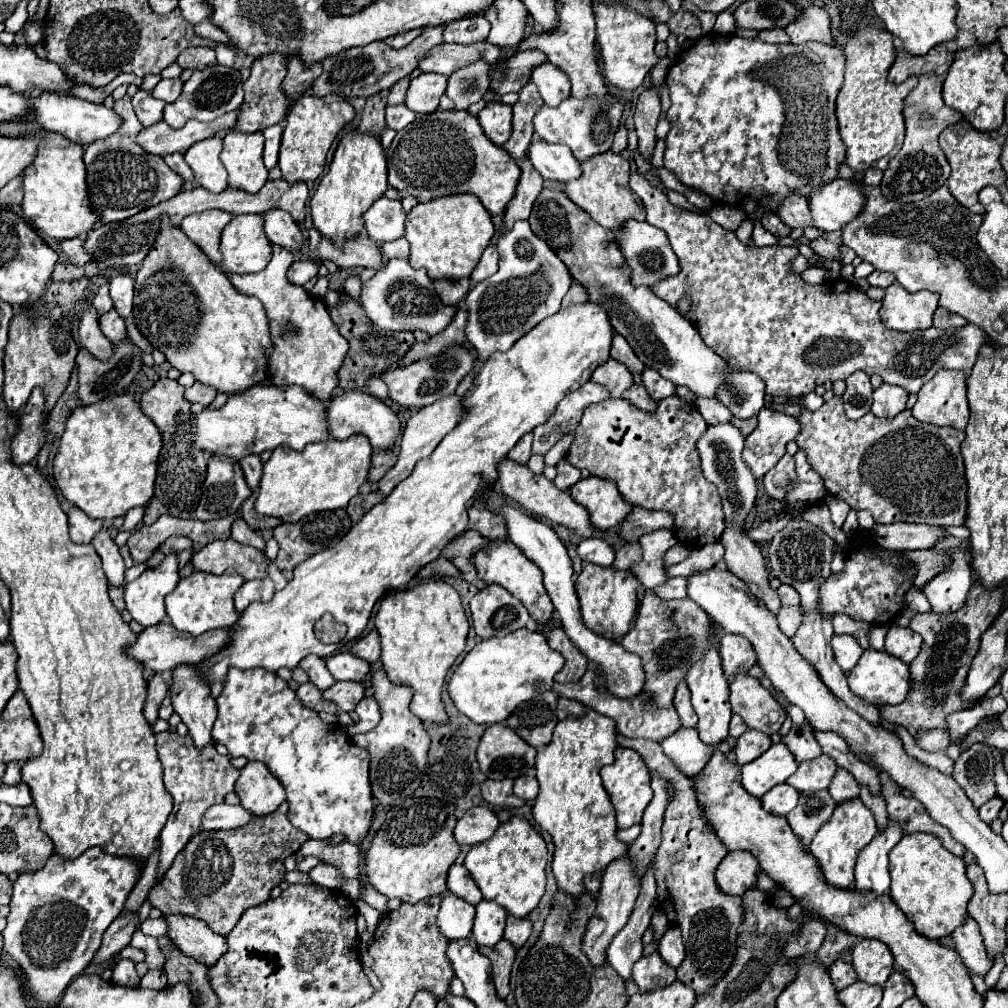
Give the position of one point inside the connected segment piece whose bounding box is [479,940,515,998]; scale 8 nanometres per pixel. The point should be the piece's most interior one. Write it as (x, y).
(501, 955)

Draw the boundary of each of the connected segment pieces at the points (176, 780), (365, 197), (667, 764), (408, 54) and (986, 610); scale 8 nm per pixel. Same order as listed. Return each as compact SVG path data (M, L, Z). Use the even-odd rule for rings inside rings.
M159 732L155 734L157 738L157 752L159 752L159 760L163 764L163 782L165 782L165 788L167 792L173 796L173 812L165 824L165 828L161 830L161 860L159 860L159 878L163 878L163 874L169 870L169 866L173 864L175 856L179 850L185 848L185 844L189 842L189 838L197 832L199 824L201 824L201 818L205 814L205 810L213 804L221 804L225 802L225 794L233 792L235 788L235 780L239 778L239 770L231 766L229 758L223 758L217 750L215 750L215 744L209 742L209 746L205 748L195 748L193 746L193 740L191 736L183 736L179 738L177 732Z
M347 132L335 150L329 172L323 176L317 192L309 202L313 226L323 238L341 248L347 240L353 240L365 228L363 214L379 196L385 194L387 186L387 162L379 138L371 134Z
M617 734L617 744L633 748L641 754L647 768L659 778L665 778L673 788L675 796L665 808L663 816L663 842L655 856L655 878L657 878L657 902L667 914L673 926L679 926L687 946L687 958L677 968L677 980L693 988L697 994L707 992L733 964L737 952L737 928L741 924L741 898L723 894L715 884L715 870L727 856L725 846L707 824L701 814L691 788L691 780L663 754L661 744L653 740L629 740Z
M429 26L423 30L419 38L415 38L405 48L389 48L385 42L373 42L363 48L349 48L349 52L341 52L341 56L329 56L329 60L323 60L323 72L313 82L311 90L315 96L327 96L333 92L343 98L355 96L369 98L381 90L389 90L397 80L417 70L419 58L423 58L433 46L441 42L443 42L441 26Z
M975 580L973 588L969 590L965 608L961 608L959 612L917 614L911 620L909 628L921 634L923 646L921 646L919 656L909 664L911 688L909 688L907 700L903 700L901 704L879 708L883 720L891 724L899 724L907 728L909 734L913 734L917 732L917 728L947 728L945 718L949 714L963 710L963 708L973 708L977 702L961 700L961 688L965 686L971 660L975 658L979 650L981 634L997 618L1003 606L1003 600L1005 600L1005 586L987 590L979 584L979 580Z

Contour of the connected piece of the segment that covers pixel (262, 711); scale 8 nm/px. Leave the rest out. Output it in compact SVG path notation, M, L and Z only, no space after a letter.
M229 668L223 692L217 698L219 716L213 726L213 740L229 750L229 756L245 756L247 760L263 762L271 774L283 784L289 802L289 820L295 828L317 840L327 840L341 834L345 840L359 844L373 818L375 800L369 786L369 752L355 746L341 724L325 724L317 712L299 704L295 692L277 674L257 668L239 670Z

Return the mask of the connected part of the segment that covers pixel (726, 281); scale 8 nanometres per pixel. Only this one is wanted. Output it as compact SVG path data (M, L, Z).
M637 170L631 174L629 186L643 200L647 222L667 232L671 248L681 264L681 272L677 276L661 280L651 290L671 306L677 306L683 296L689 296L691 310L685 314L685 318L697 326L703 342L709 344L709 348L713 348L719 356L731 360L731 364L761 376L767 384L765 392L769 396L805 396L815 390L815 384L823 384L827 380L845 380L855 370L865 370L869 376L879 374L887 384L901 386L907 392L919 392L921 386L941 368L971 372L975 364L975 350L987 342L987 334L973 324L943 332L939 328L917 332L887 330L879 315L881 301L871 300L865 296L865 292L855 288L847 290L845 282L825 282L811 286L805 284L801 276L793 274L789 264L797 256L797 248L745 246L737 240L735 232L721 228L707 214L693 214L673 206L667 194L655 188L647 176L639 174Z

